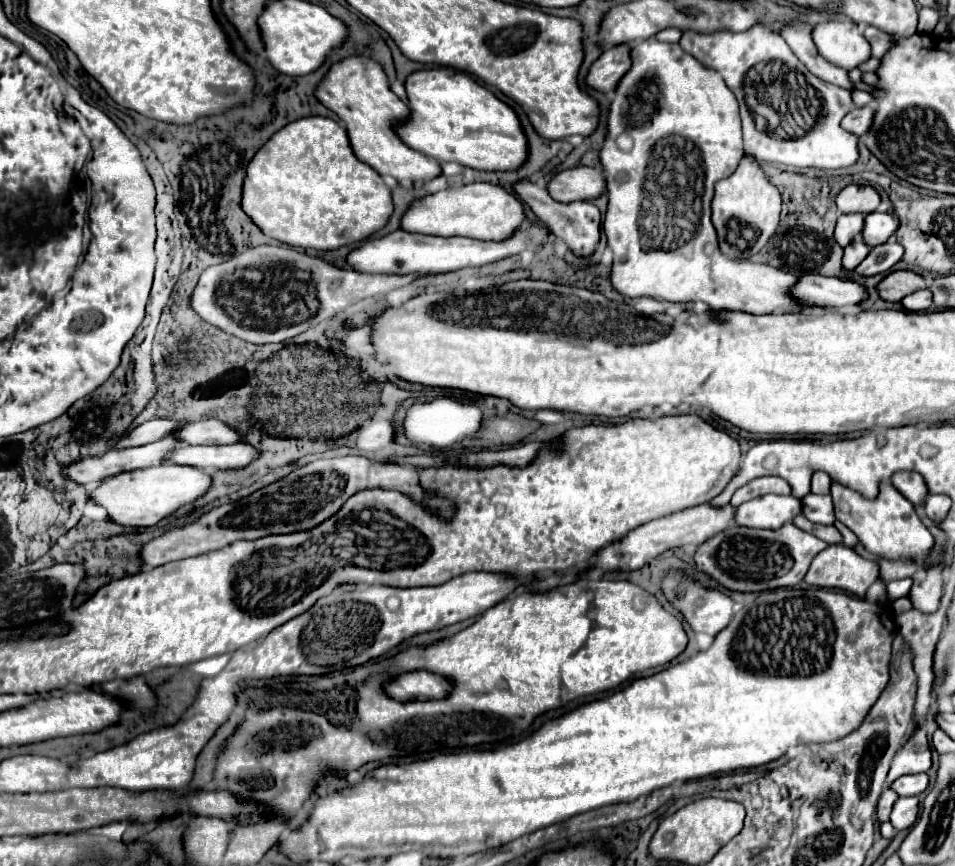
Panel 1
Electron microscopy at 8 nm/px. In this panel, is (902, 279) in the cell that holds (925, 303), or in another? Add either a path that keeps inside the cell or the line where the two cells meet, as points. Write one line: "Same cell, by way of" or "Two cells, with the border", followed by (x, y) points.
Two cells, with the border (901, 303), (901, 300), (903, 300), (905, 296), (908, 296), (909, 294), (916, 292), (917, 290), (928, 289)

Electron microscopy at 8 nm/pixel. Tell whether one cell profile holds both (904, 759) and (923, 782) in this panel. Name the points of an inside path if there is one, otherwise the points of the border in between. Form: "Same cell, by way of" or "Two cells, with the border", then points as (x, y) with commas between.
Two cells, with the border (889, 785), (890, 783), (893, 783), (897, 778), (900, 778), (904, 775), (927, 773)

